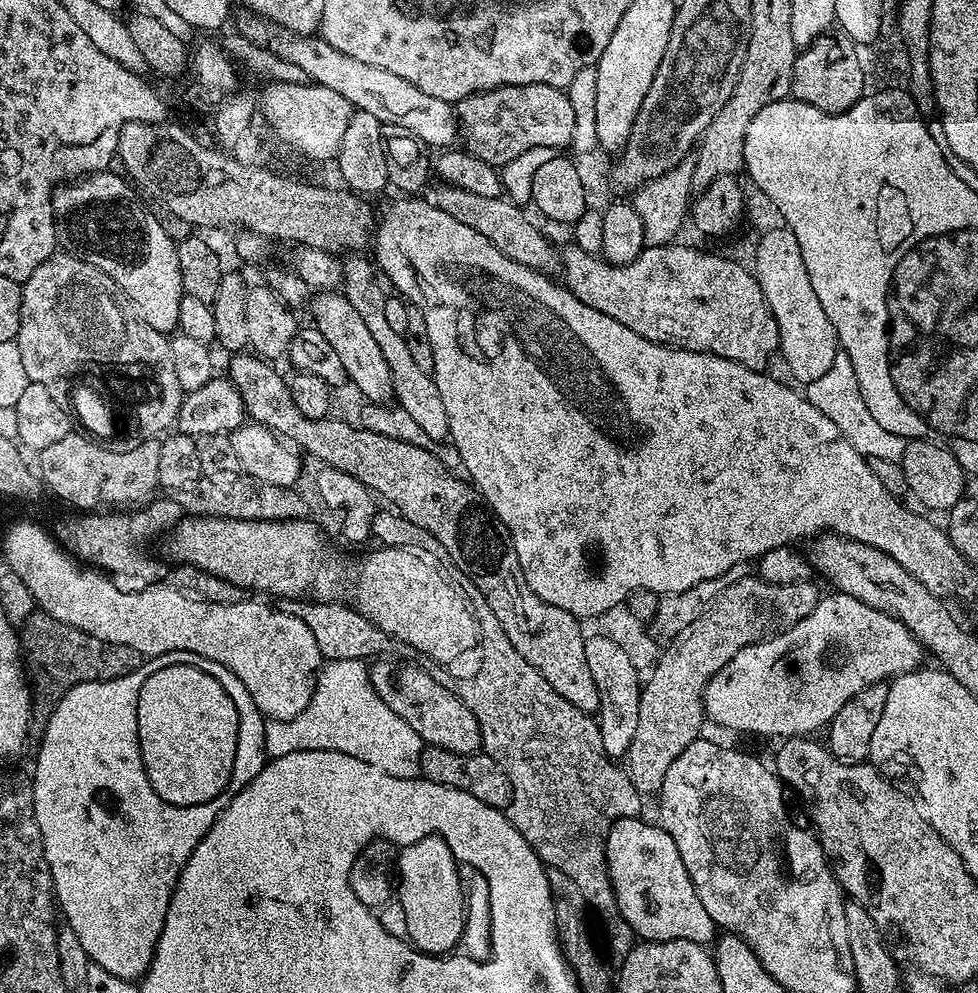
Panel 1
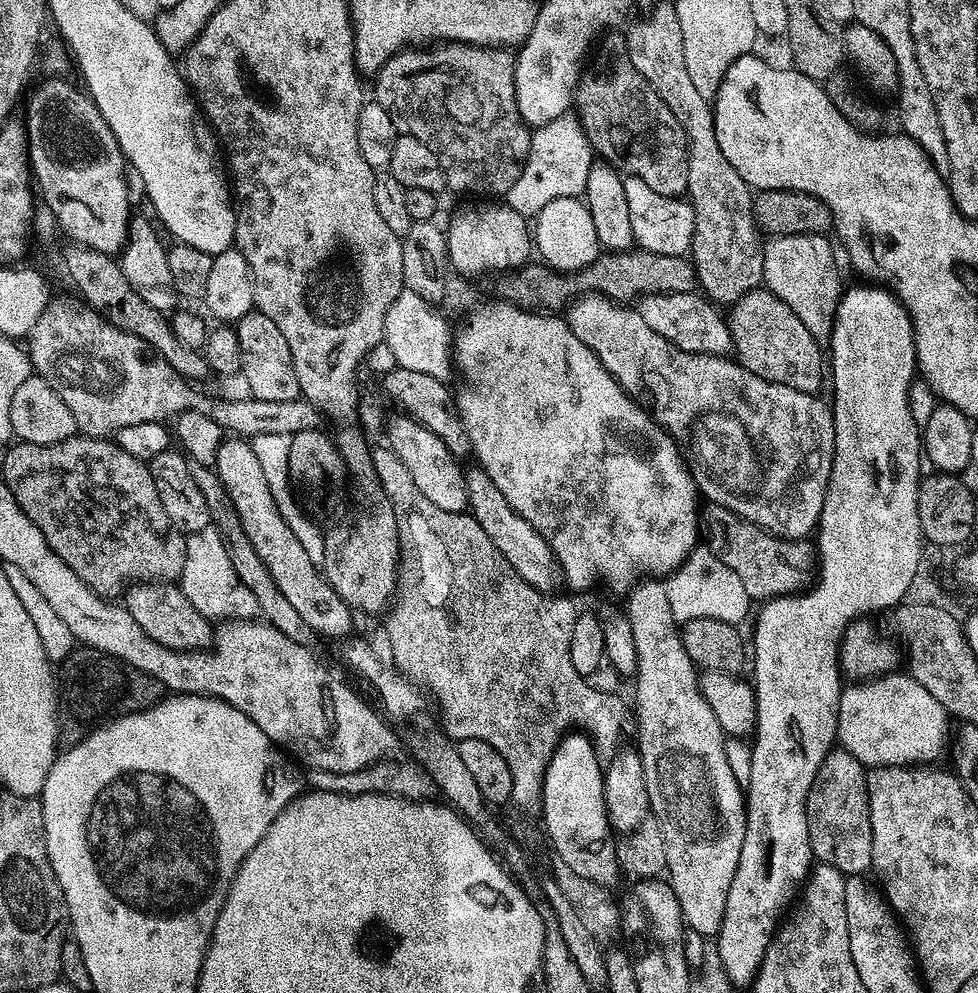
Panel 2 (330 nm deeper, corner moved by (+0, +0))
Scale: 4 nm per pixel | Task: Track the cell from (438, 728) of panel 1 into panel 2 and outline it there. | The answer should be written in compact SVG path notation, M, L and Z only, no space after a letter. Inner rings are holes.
M225 438L218 450L214 471L242 522L242 530L246 530L246 538L250 538L258 556L266 562L270 576L278 582L278 588L294 605L294 610L298 610L306 626L319 635L321 632L324 636L351 637L353 609L336 593L334 586L330 586L317 561L316 564L312 561L315 560L313 553L308 552L306 546L298 542L294 530L290 530L288 517L280 513L274 494L270 494L270 482L266 482L266 474L251 443L244 438Z

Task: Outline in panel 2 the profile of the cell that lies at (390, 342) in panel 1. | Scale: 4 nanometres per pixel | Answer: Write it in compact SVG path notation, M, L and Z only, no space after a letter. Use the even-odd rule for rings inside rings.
M473 466L471 469L469 467L465 471L464 481L468 491L470 515L478 522L478 526L482 526L482 530L486 530L490 542L498 546L502 558L506 558L506 562L510 562L510 566L518 570L523 580L530 582L530 586L534 586L545 594L555 593L557 591L555 588L561 587L562 573L546 538L542 538L542 534L538 534L538 530L534 530L534 526L530 526L530 522L522 518L522 514L513 510L510 502L506 502L506 498L502 498L502 490L498 490L498 486L490 482L490 478L482 468Z

